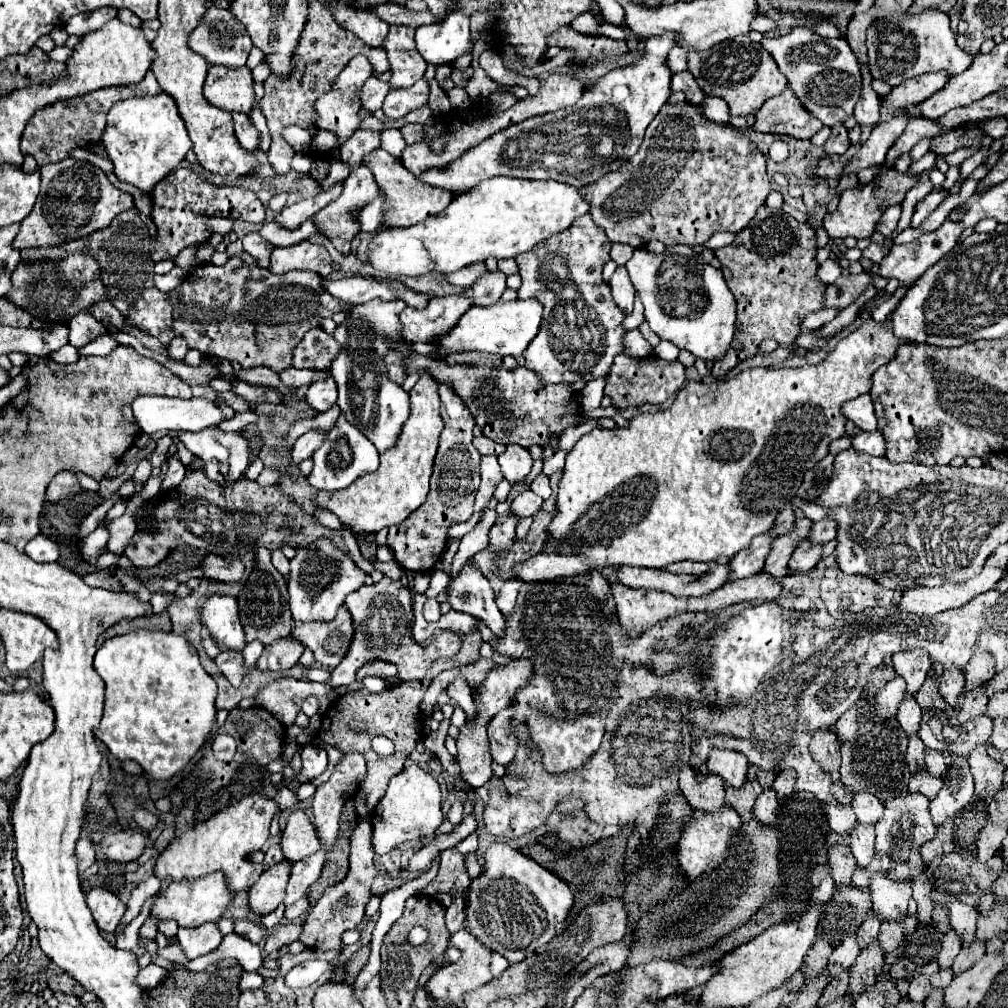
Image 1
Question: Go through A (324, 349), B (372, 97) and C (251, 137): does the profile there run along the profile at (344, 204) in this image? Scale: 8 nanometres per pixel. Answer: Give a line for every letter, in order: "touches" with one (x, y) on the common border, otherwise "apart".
A: apart
B: apart
C: apart

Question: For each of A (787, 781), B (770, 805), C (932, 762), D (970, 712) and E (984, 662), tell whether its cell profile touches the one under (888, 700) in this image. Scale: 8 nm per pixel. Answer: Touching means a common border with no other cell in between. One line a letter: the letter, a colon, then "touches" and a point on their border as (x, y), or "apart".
A: apart
B: apart
C: apart
D: apart
E: apart

